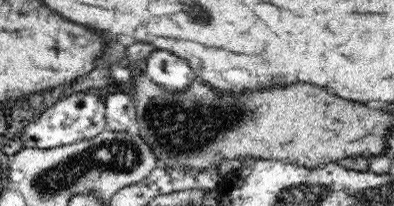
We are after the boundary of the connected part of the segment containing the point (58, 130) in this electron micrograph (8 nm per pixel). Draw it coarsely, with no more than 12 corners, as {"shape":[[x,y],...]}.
{"shape":[[101,92],[62,97],[21,134],[48,150],[106,128]]}

